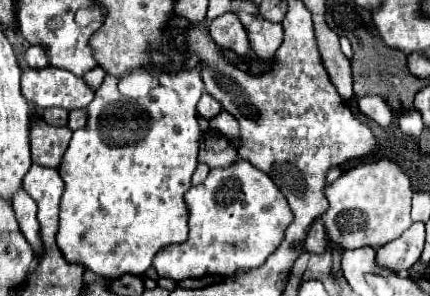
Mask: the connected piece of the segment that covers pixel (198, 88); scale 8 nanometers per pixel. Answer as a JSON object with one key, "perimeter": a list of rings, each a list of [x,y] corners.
{"perimeter":[[[197,68],[181,72],[153,72],[153,76],[159,80],[157,86],[137,100],[129,100],[119,92],[117,76],[105,76],[87,108],[87,126],[73,132],[59,166],[65,194],[61,198],[57,246],[67,262],[81,264],[109,280],[121,278],[123,274],[143,276],[157,250],[171,242],[185,242],[189,230],[183,194],[189,190],[191,174],[197,166],[201,136],[201,128],[197,124],[197,102],[205,92],[205,86]]]}

